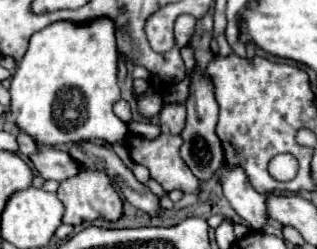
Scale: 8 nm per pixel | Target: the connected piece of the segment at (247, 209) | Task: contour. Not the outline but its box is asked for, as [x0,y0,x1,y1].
[222,168,268,230]

